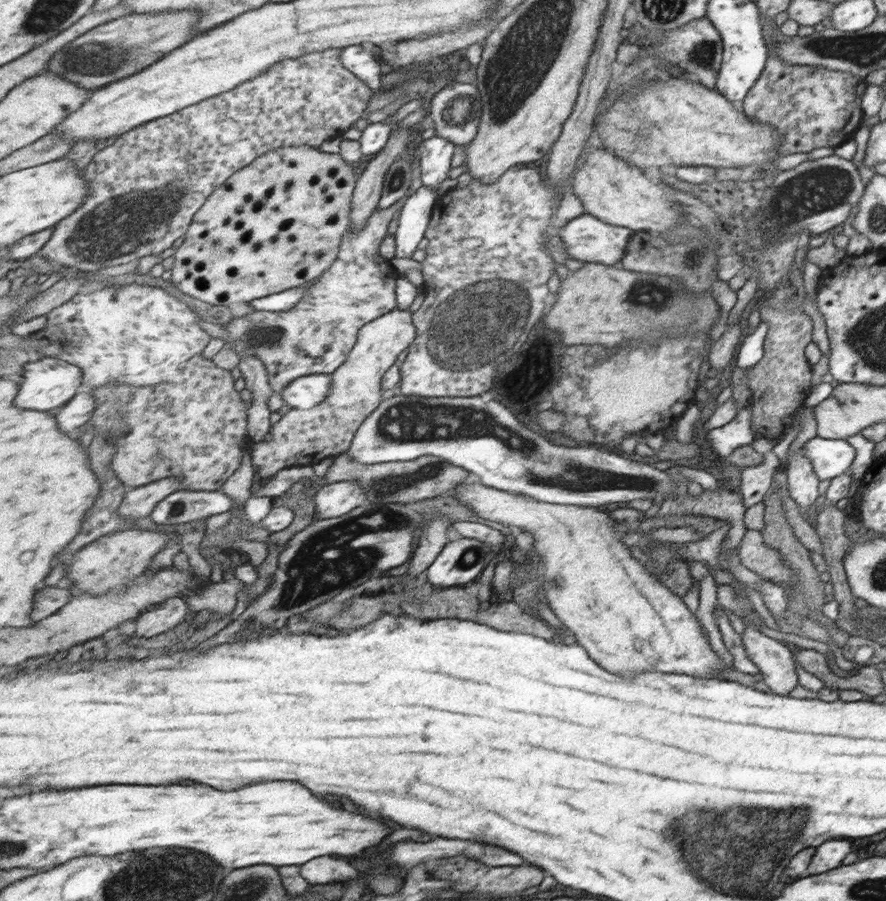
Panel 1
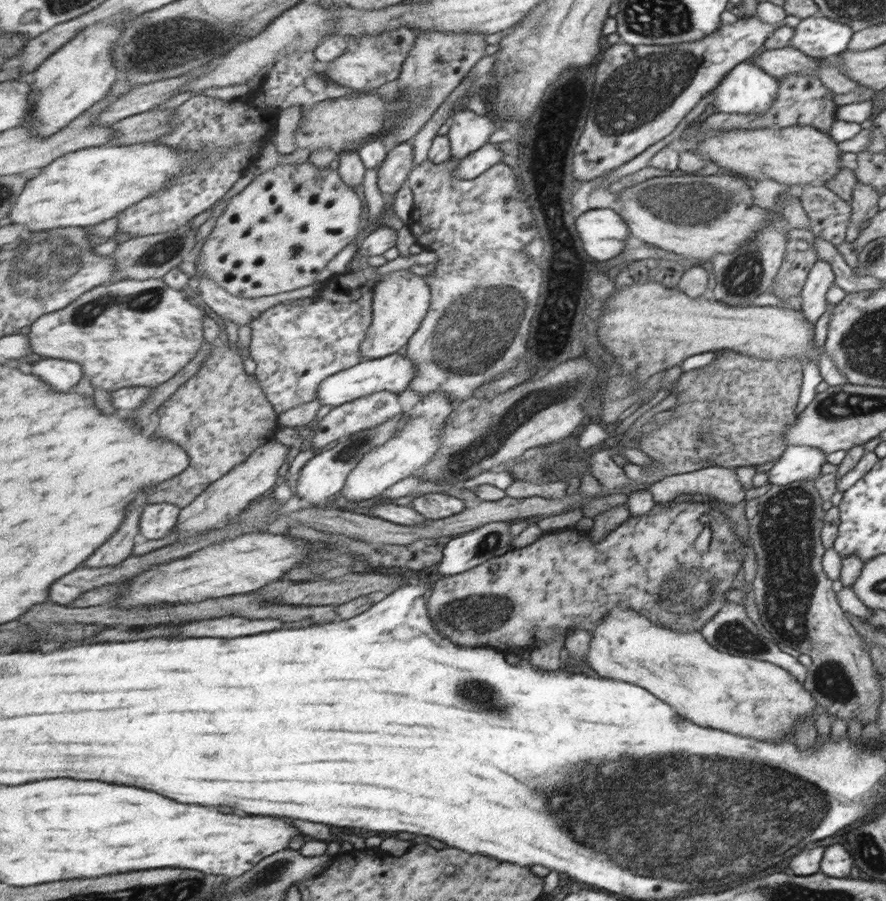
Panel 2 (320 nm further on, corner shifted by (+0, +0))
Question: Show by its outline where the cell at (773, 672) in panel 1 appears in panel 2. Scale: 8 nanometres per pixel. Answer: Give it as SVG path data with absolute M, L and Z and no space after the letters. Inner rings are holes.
M706 466L693 472L664 475L645 489L657 503L672 501L680 494L706 494L730 506L744 499L744 489L741 487L734 469Z

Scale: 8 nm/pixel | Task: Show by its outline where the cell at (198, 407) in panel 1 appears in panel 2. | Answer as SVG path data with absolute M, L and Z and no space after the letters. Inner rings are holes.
M217 343L201 370L165 402L159 412L157 434L171 438L189 450L190 468L172 480L154 484L145 492L151 504L171 503L182 508L237 465L245 462L260 446L273 441L279 430L278 412L269 401L255 374L247 374L243 353Z

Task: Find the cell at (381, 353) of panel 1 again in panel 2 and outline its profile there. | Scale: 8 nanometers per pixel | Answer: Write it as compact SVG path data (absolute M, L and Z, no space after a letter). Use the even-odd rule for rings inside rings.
M411 269L384 275L374 288L373 318L368 334L361 342L364 360L388 357L407 345L427 316L432 305L432 295L427 277L419 276Z

